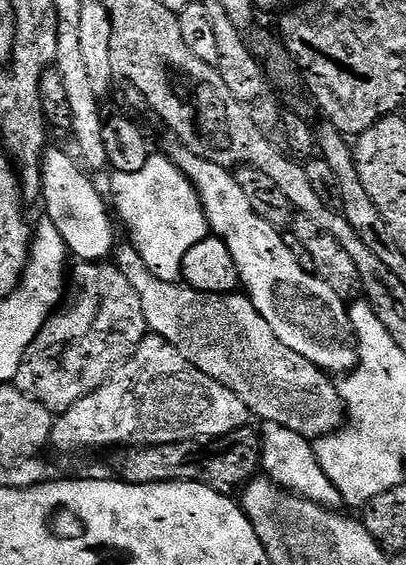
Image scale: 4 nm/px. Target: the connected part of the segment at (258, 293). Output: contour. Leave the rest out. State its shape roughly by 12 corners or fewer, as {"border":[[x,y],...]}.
{"border":[[180,143],[212,236],[279,343],[356,369],[343,298],[299,267],[230,170]]}

